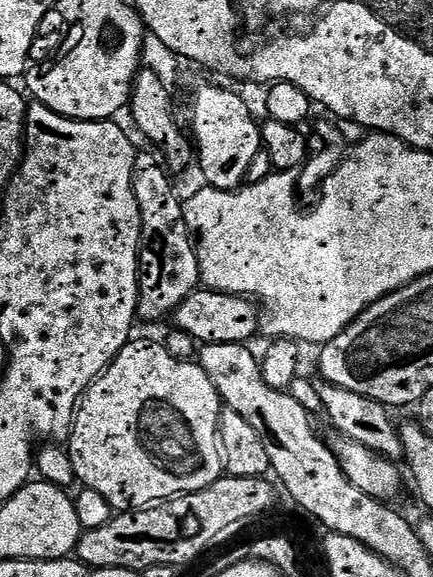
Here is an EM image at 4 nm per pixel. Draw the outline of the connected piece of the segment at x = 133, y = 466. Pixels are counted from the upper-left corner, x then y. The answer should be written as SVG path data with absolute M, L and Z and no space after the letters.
M132 339L115 356L115 361L87 387L79 401L79 407L75 409L75 422L71 425L69 437L69 453L76 481L82 487L97 490L97 494L101 494L116 513L129 512L133 508L145 508L169 500L172 496L205 490L213 482L217 482L225 472L223 453L219 447L219 418L223 414L224 407L217 386L209 382L209 374L205 374L205 370L197 362L178 360L162 343L154 344L151 340Z

